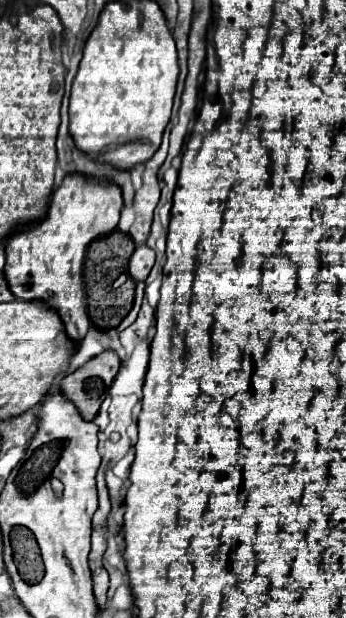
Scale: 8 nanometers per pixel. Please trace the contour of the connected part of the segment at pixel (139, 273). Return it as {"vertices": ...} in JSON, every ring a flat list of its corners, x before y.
{"vertices":[[139,246,129,260,129,274,135,282,143,282,155,264,155,252,149,246]]}

